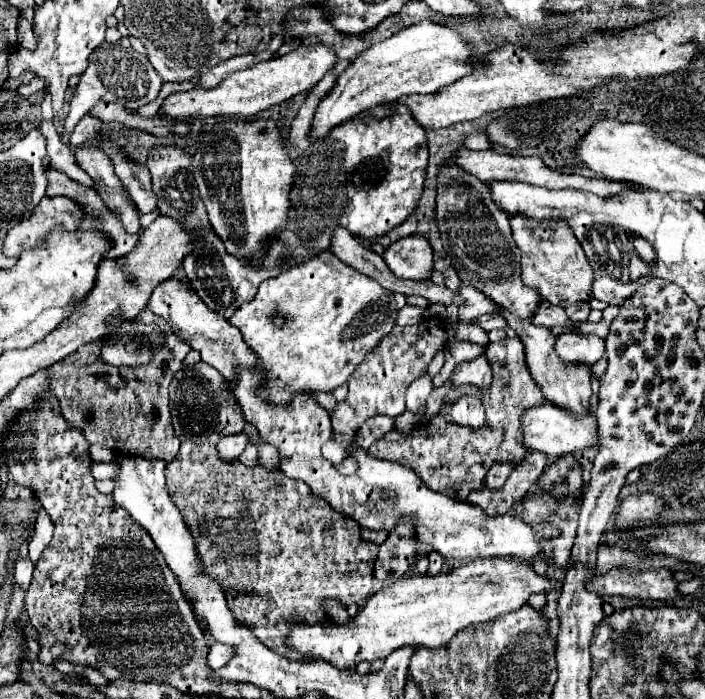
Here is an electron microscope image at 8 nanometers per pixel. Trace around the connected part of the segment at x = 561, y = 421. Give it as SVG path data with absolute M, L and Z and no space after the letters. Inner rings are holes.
M545 402L539 408L531 408L523 416L523 434L525 434L523 444L529 450L545 452L549 458L579 452L599 444L599 426L597 426L597 416L593 408L583 414L573 414L567 408L559 408L557 404L551 404L551 402Z

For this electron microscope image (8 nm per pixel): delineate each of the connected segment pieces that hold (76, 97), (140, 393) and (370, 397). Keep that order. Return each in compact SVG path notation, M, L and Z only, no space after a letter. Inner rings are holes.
M121 38L117 44L101 44L101 48L97 48L97 52L93 52L93 56L89 56L89 66L87 70L79 76L79 84L75 88L75 94L71 98L71 106L69 106L69 114L65 120L65 133L62 142L70 146L71 130L77 126L77 122L91 112L91 108L97 102L119 102L119 100L127 100L127 102L141 102L141 104L149 104L157 98L159 90L161 90L161 76L155 72L155 68L151 66L151 62L135 52L129 44L127 38Z
M147 308L139 312L137 322L155 324L165 336L163 342L153 348L155 354L151 362L145 366L109 366L99 358L105 346L103 340L91 342L73 352L73 356L49 366L49 388L59 398L65 420L75 428L81 428L91 444L101 444L121 454L161 458L169 462L177 456L181 440L175 436L171 426L167 386L183 368L183 360L191 348L173 330L165 328L167 322L161 320L161 316Z
M427 318L421 324L415 326L395 326L385 340L355 368L355 372L349 376L349 394L343 402L337 402L337 408L331 416L333 422L333 440L323 448L323 456L331 460L333 464L341 464L345 458L345 448L351 444L355 430L361 428L361 424L375 414L385 416L399 416L405 412L405 390L407 386L427 370L427 364L435 356L437 350L441 350L447 342L447 330L443 328L445 322L439 318ZM409 348L409 350L403 350Z

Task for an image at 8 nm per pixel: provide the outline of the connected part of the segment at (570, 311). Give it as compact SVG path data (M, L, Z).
M585 302L585 304L579 304L579 306L569 306L569 308L565 308L565 312L571 320L587 320L591 306Z

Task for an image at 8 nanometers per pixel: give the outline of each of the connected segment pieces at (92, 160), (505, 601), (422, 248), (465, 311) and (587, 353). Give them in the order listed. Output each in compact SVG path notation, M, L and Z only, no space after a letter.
M77 148L75 158L77 158L77 164L93 178L95 182L93 188L109 206L109 210L121 220L121 226L127 230L127 234L139 234L141 214L137 212L129 196L129 190L117 178L109 156L99 148Z
M479 558L447 574L403 576L375 592L347 624L337 624L333 620L327 628L321 624L293 628L289 646L299 652L313 652L315 658L327 660L337 668L355 668L363 660L373 662L377 658L387 658L389 652L403 646L439 648L463 628L517 612L533 594L549 592L557 584L557 580L539 576L527 562Z
M411 234L393 242L383 252L383 260L397 278L429 280L433 274L433 248L425 236Z
M463 284L459 288L459 294L465 298L465 304L459 308L459 322L469 322L483 314L497 314L495 304L491 304L491 300L483 296L483 292Z
M579 332L559 334L555 350L561 360L571 364L595 364L605 354L605 340Z

